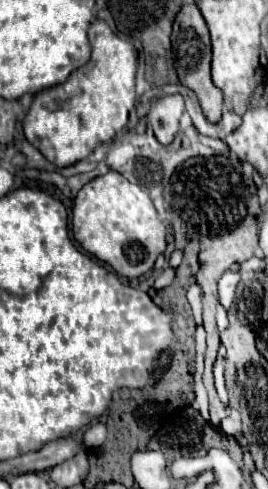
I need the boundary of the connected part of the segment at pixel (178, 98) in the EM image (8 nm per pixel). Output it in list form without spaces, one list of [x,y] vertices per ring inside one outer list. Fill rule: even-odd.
[[[180,93],[166,95],[166,97],[152,101],[146,117],[154,129],[156,139],[162,145],[172,143],[174,135],[178,133],[178,121],[180,121],[182,113],[184,113],[184,99]]]

